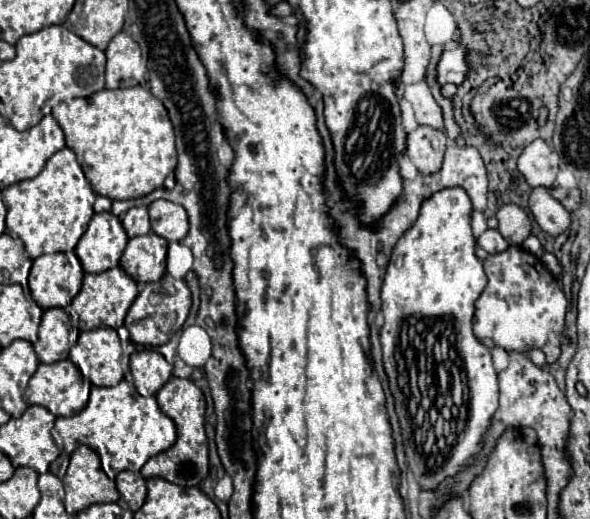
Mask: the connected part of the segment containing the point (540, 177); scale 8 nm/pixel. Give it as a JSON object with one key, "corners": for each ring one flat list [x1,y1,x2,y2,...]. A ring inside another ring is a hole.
{"corners":[[536,139,526,145,518,157,518,171,524,175,530,187,550,187,554,185,558,173,558,161,560,155,544,139]]}

